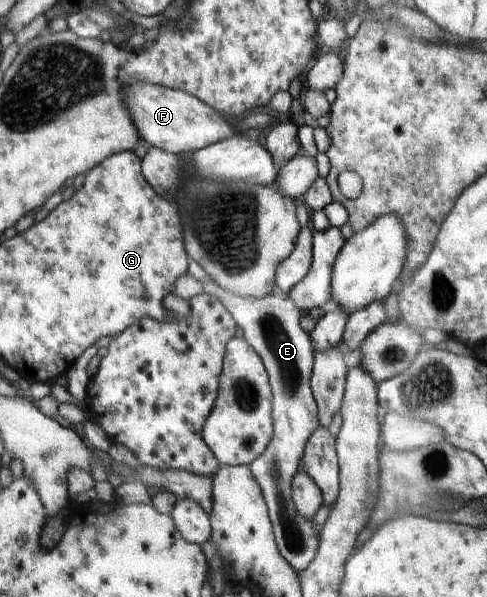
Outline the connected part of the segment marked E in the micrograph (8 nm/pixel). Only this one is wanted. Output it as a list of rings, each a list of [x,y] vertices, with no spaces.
[[[194,260],[190,261],[188,274],[200,281],[203,291],[215,295],[231,312],[237,325],[242,327],[243,338],[264,357],[263,364],[268,365],[272,373],[272,387],[276,389],[276,441],[268,446],[268,453],[254,461],[250,466],[255,480],[263,490],[263,497],[270,511],[271,524],[275,541],[280,541],[280,553],[292,561],[294,569],[304,571],[318,555],[321,529],[312,518],[306,519],[295,508],[294,491],[291,485],[300,472],[306,445],[311,435],[318,429],[319,411],[314,419],[314,403],[310,391],[310,373],[312,371],[311,337],[300,327],[300,308],[277,287],[266,297],[245,298],[223,290],[207,271]]]

